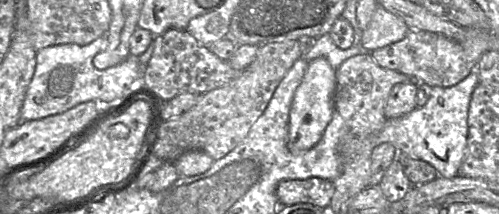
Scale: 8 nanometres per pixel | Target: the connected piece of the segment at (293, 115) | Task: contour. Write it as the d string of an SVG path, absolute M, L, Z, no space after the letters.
M319 57L308 63L303 79L294 93L289 113L289 136L287 147L292 154L302 153L313 148L332 120L334 93L336 89L336 69Z

